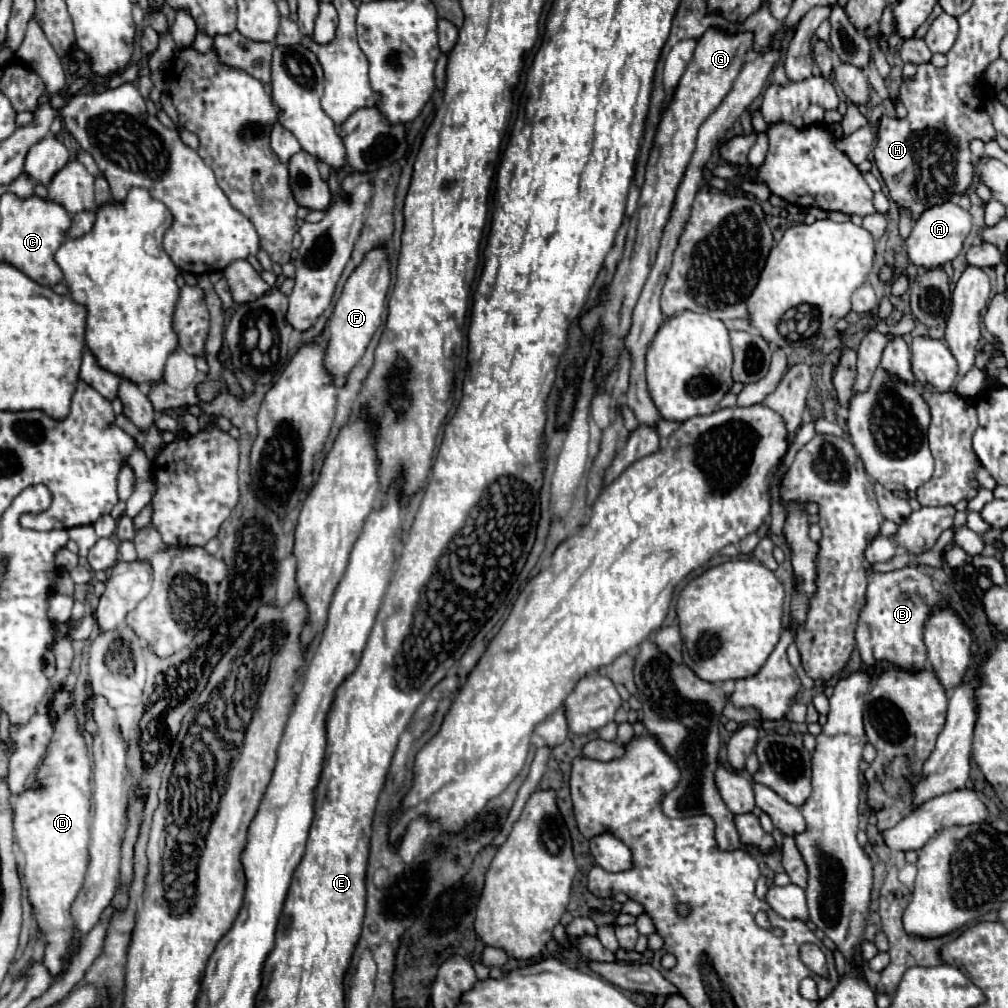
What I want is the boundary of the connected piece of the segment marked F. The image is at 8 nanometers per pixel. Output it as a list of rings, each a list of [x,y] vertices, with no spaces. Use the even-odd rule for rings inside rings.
[[[375,249],[363,259],[363,263],[353,271],[353,275],[347,279],[343,287],[343,293],[327,325],[329,335],[327,335],[327,345],[325,345],[325,371],[329,371],[329,377],[333,379],[333,385],[337,389],[345,385],[349,371],[359,363],[373,333],[381,325],[389,279],[391,277],[389,277],[387,255],[383,249]]]

